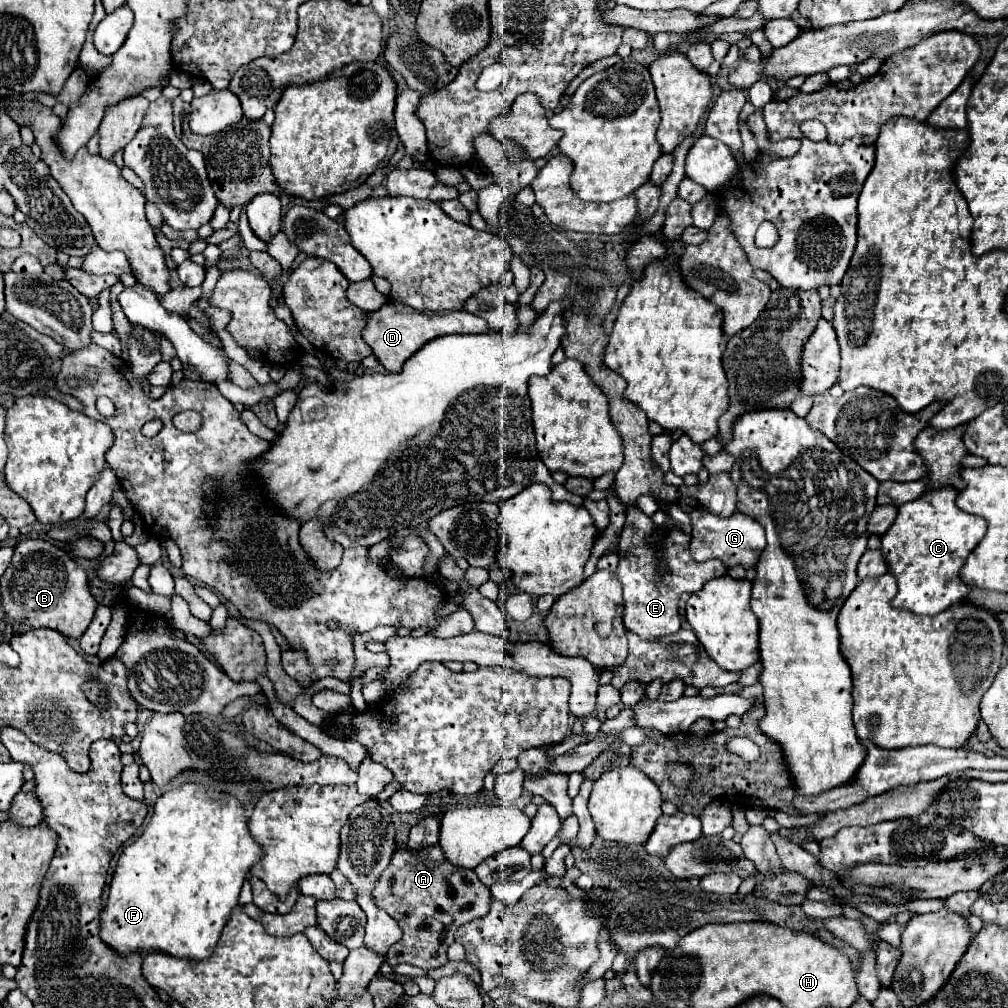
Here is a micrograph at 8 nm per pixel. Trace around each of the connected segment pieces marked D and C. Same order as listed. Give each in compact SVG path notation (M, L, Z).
M384 304L380 310L370 312L366 330L362 332L366 344L374 350L374 356L380 360L380 364L392 372L398 374L402 370L402 364L414 356L424 344L428 344L434 338L448 336L448 334L486 334L490 332L488 322L484 322L480 316L474 316L466 310L452 310L452 312L396 312L396 304Z
M938 486L928 490L918 500L910 500L898 508L898 518L882 534L882 554L896 576L898 594L892 606L912 610L916 614L938 614L952 602L960 602L970 592L968 584L962 582L960 570L964 558L976 548L976 542L984 538L984 518L966 514L956 506L958 488Z

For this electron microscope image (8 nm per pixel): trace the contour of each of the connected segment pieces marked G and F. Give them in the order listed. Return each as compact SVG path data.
M696 506L690 512L690 518L692 518L690 552L694 560L704 562L710 558L720 558L726 566L742 564L746 570L752 570L758 564L760 554L766 548L766 538L764 538L764 528L754 518L742 512L734 512L730 518L718 518L708 510L704 510L702 506Z
M184 782L176 790L162 794L156 800L154 814L144 832L128 844L118 858L110 882L108 904L102 912L100 932L104 942L120 954L162 950L178 958L208 958L220 940L232 910L238 906L238 894L248 870L264 858L262 846L248 830L244 804L230 794L220 800L200 796L196 792L198 786L200 784L196 782Z

